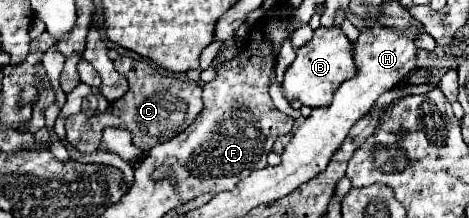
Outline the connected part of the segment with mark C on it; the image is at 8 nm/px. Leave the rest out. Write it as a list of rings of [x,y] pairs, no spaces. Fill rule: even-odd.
[[[118,57],[116,69],[128,79],[126,95],[110,105],[112,125],[124,125],[132,133],[132,143],[144,151],[152,149],[158,143],[164,143],[178,133],[182,133],[202,111],[202,87],[194,81],[182,81],[168,77],[160,71],[154,71],[152,65],[144,59]]]

